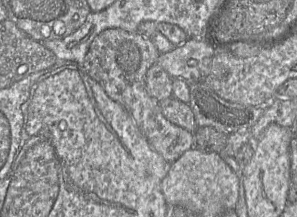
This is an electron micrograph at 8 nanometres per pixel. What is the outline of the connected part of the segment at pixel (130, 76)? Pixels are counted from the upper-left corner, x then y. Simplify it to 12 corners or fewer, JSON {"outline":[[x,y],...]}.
{"outline":[[107,29],[82,68],[173,163],[194,134],[168,121],[146,90],[160,52]]}

